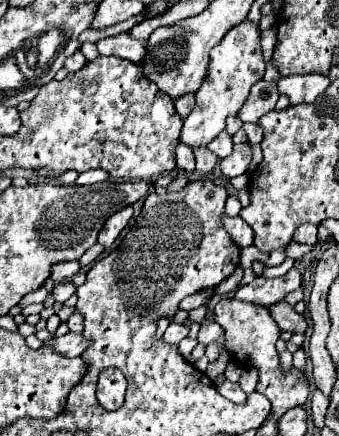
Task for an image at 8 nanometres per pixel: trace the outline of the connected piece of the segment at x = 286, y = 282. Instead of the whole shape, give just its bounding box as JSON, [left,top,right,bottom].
[234,268,302,306]

